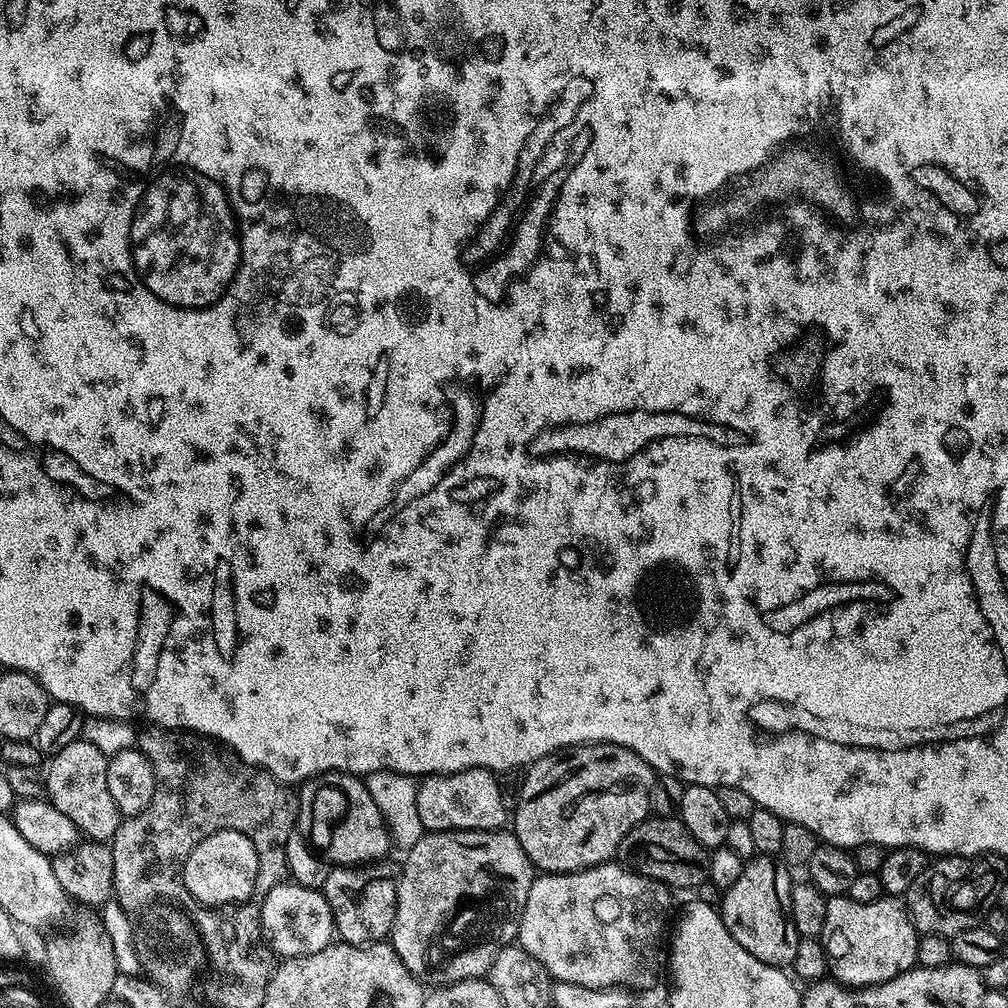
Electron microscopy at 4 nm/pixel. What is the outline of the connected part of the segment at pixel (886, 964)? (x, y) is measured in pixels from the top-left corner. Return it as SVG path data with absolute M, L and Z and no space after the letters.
M847 894L828 897L822 943L831 975L845 986L868 988L871 984L890 982L898 978L898 974L917 967L919 941L920 936L903 899L854 902Z

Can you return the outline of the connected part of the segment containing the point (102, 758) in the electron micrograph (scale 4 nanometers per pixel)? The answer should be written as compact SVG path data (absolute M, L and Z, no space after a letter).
M83 738L51 753L46 764L47 799L55 808L62 810L70 822L74 822L81 837L92 842L111 841L122 819L118 806L114 806L114 798L110 798L110 789L106 786L107 765L108 756L98 750L98 746L90 746L90 742Z

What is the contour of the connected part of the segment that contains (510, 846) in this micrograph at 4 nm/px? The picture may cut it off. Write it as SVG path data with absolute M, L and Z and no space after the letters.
M458 830L457 832L429 832L425 831L412 848L407 849L404 868L399 869L396 885L398 886L398 902L392 923L390 943L392 949L402 958L406 970L414 974L416 979L428 986L453 984L463 980L478 980L487 977L490 966L498 954L507 944L513 943L520 935L522 910L526 906L526 898L532 889L534 869L528 860L526 850L518 842L515 831L512 830Z

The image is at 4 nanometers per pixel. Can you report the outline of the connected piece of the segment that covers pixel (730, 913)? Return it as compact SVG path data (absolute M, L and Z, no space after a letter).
M755 855L745 863L738 882L723 889L718 911L726 930L754 958L777 966L791 965L796 953L796 927L790 914L790 890L793 873L775 856Z

